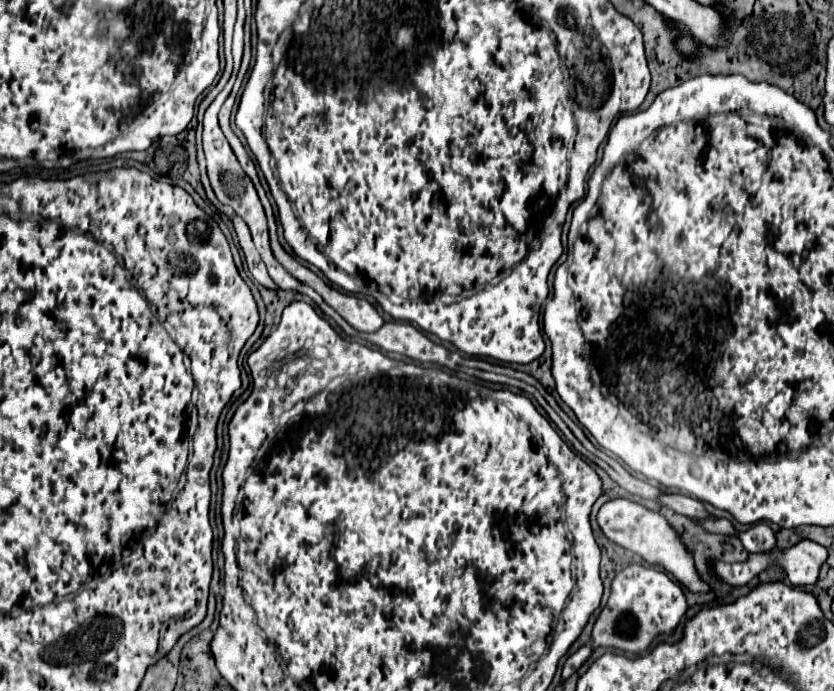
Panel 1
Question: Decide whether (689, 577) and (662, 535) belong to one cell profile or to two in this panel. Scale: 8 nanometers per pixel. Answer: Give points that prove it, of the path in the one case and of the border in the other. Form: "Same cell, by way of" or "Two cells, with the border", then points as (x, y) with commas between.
Same cell, by way of (671, 556)

